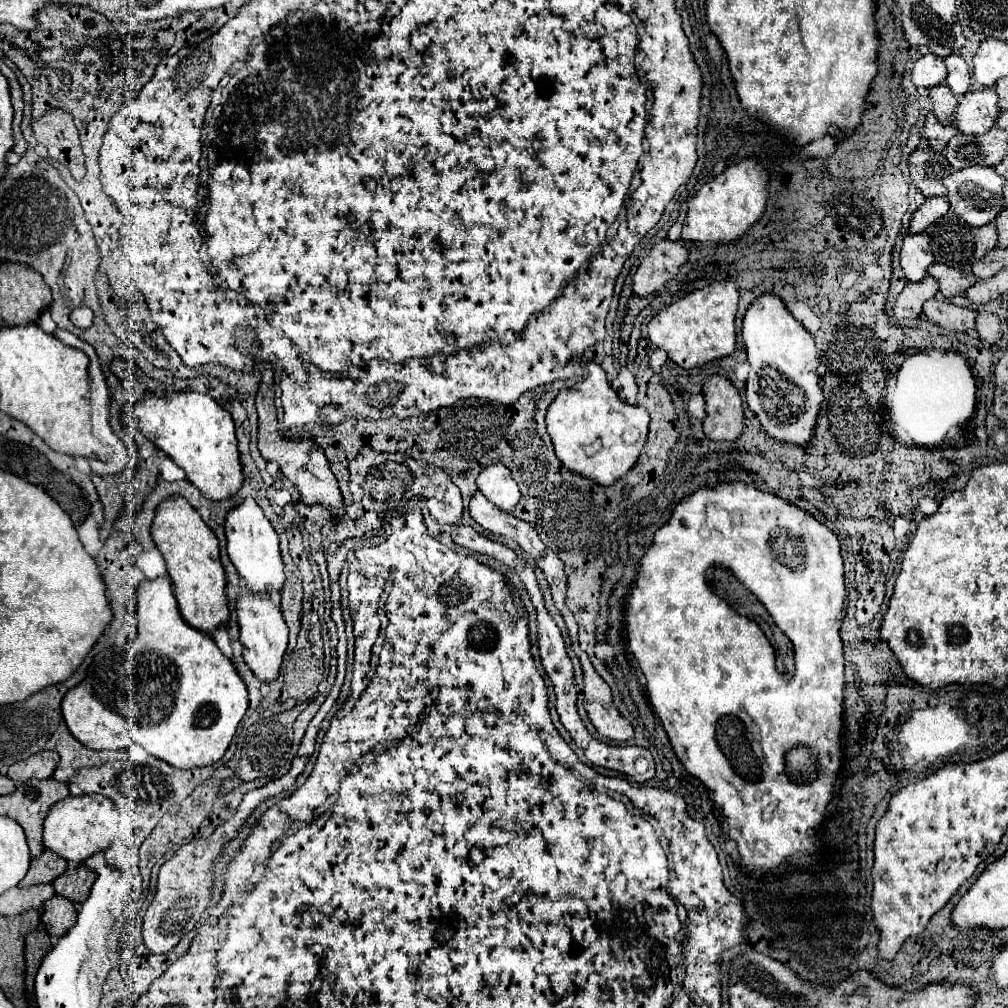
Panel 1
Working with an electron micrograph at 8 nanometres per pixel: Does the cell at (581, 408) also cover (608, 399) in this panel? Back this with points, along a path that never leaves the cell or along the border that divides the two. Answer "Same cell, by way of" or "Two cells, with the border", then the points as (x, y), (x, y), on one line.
Same cell, by way of (595, 402)

